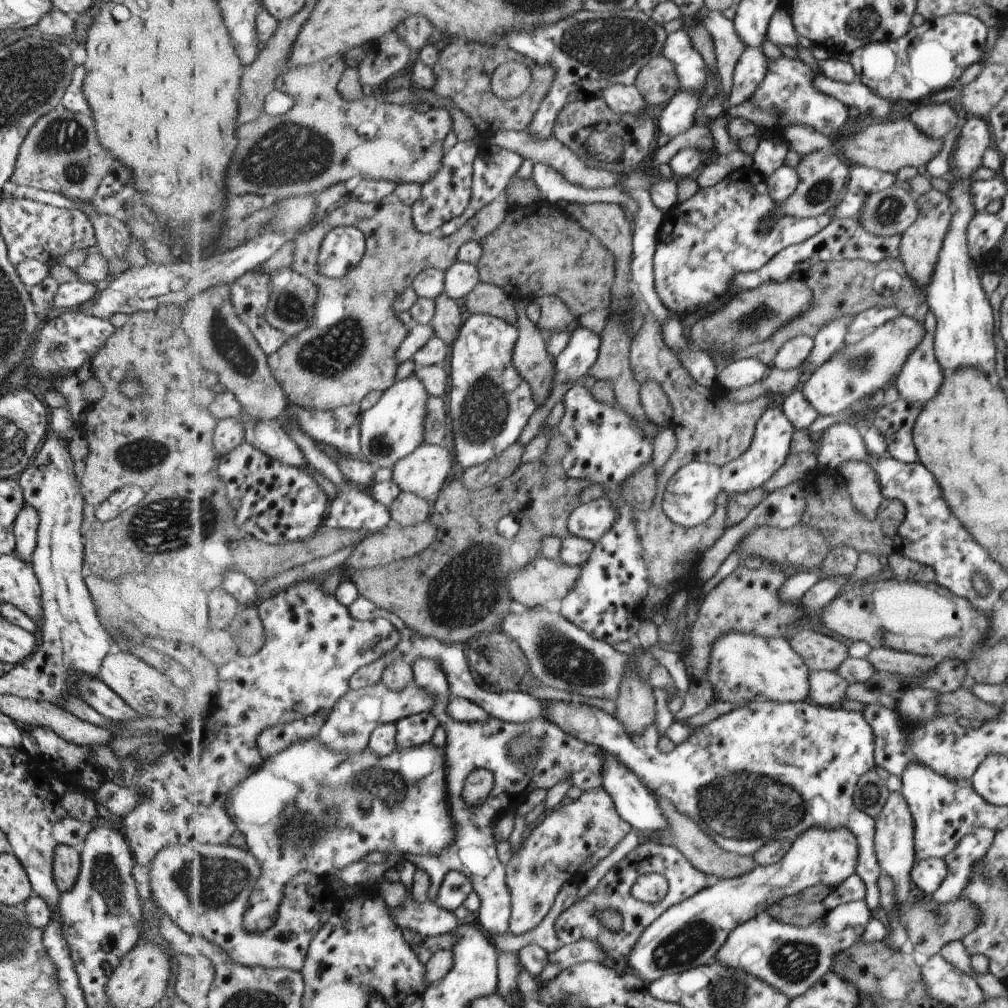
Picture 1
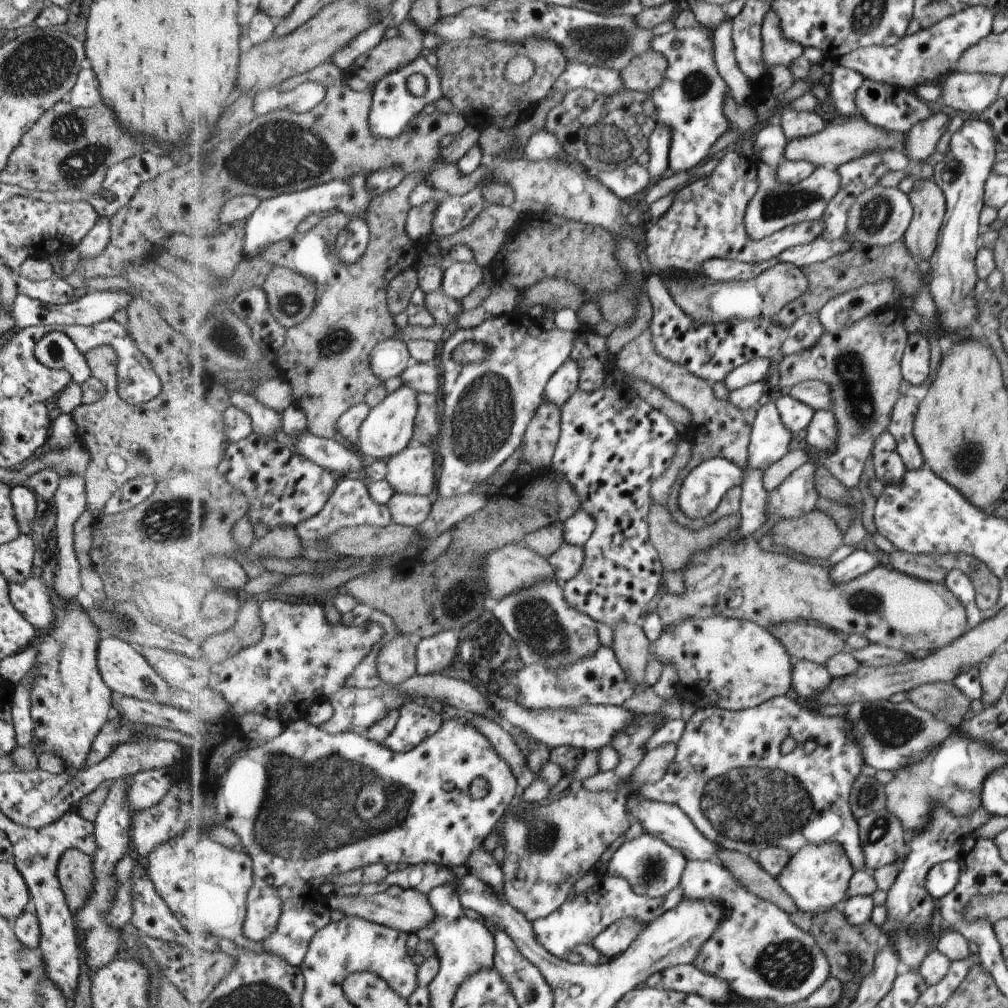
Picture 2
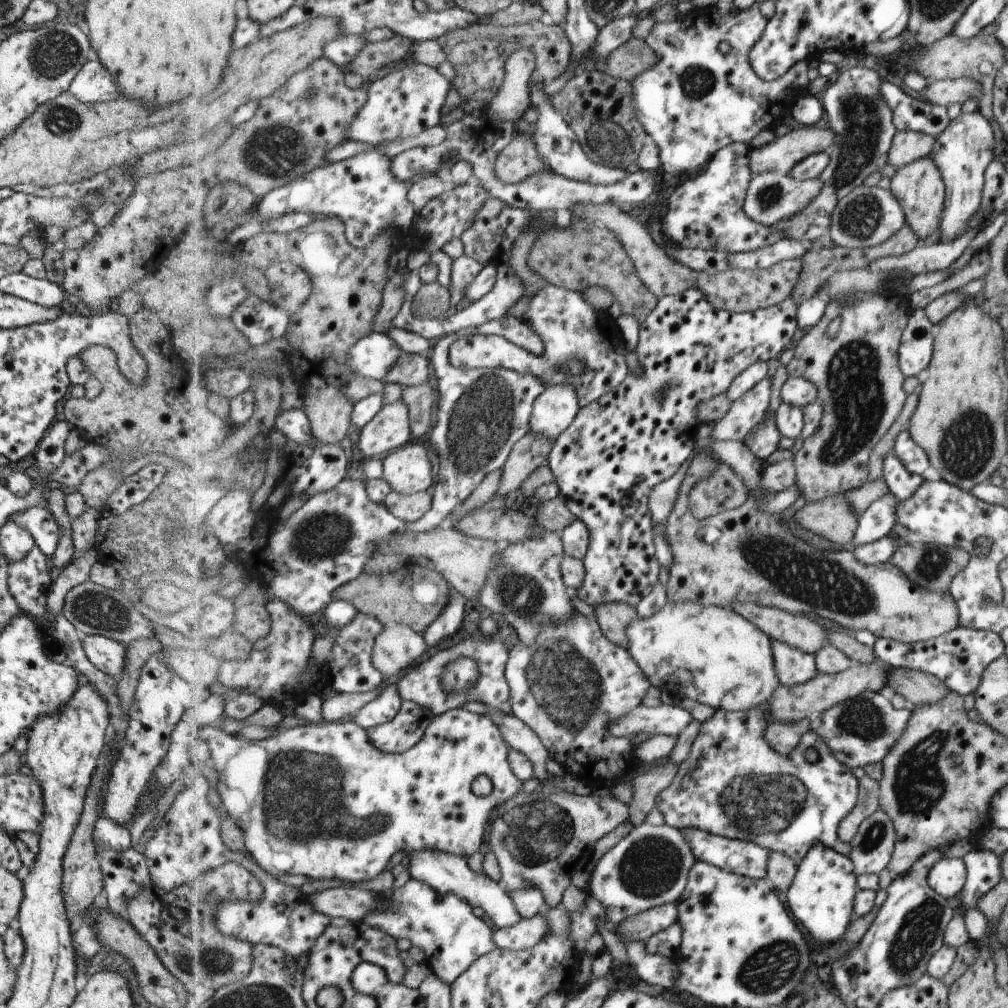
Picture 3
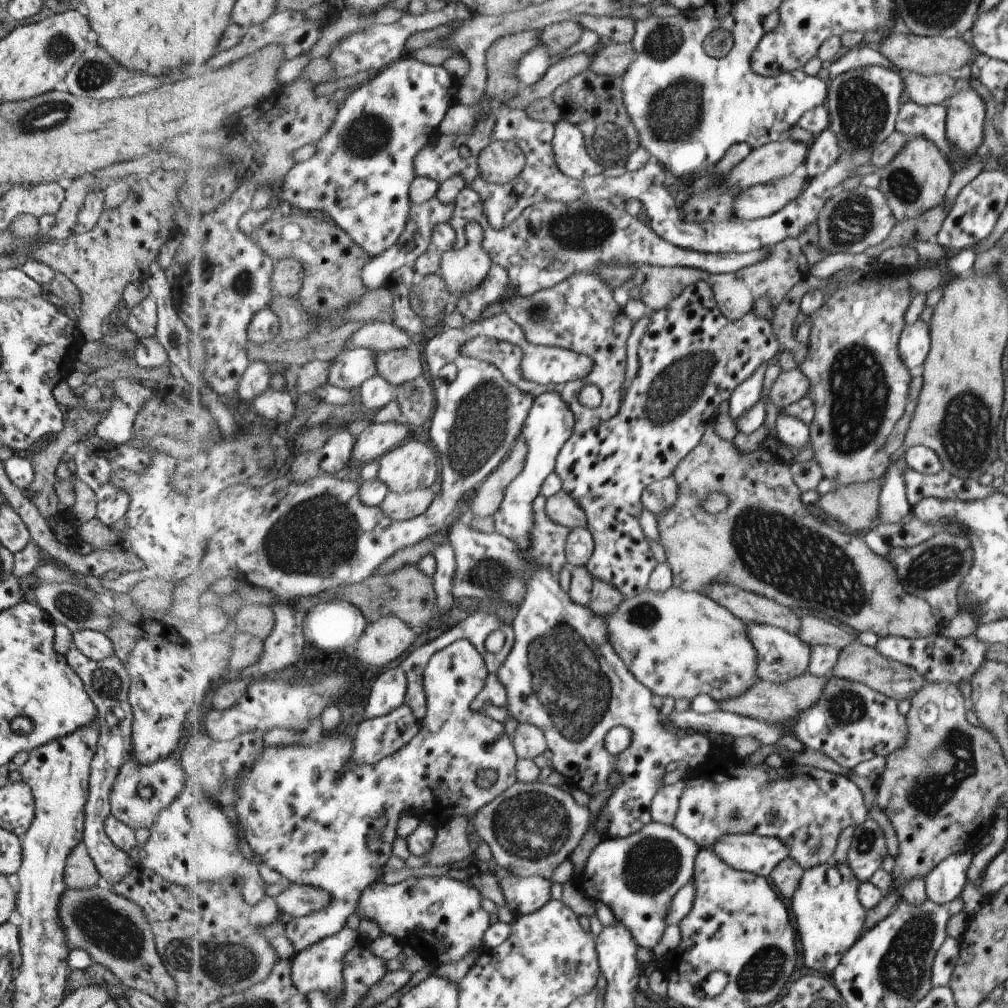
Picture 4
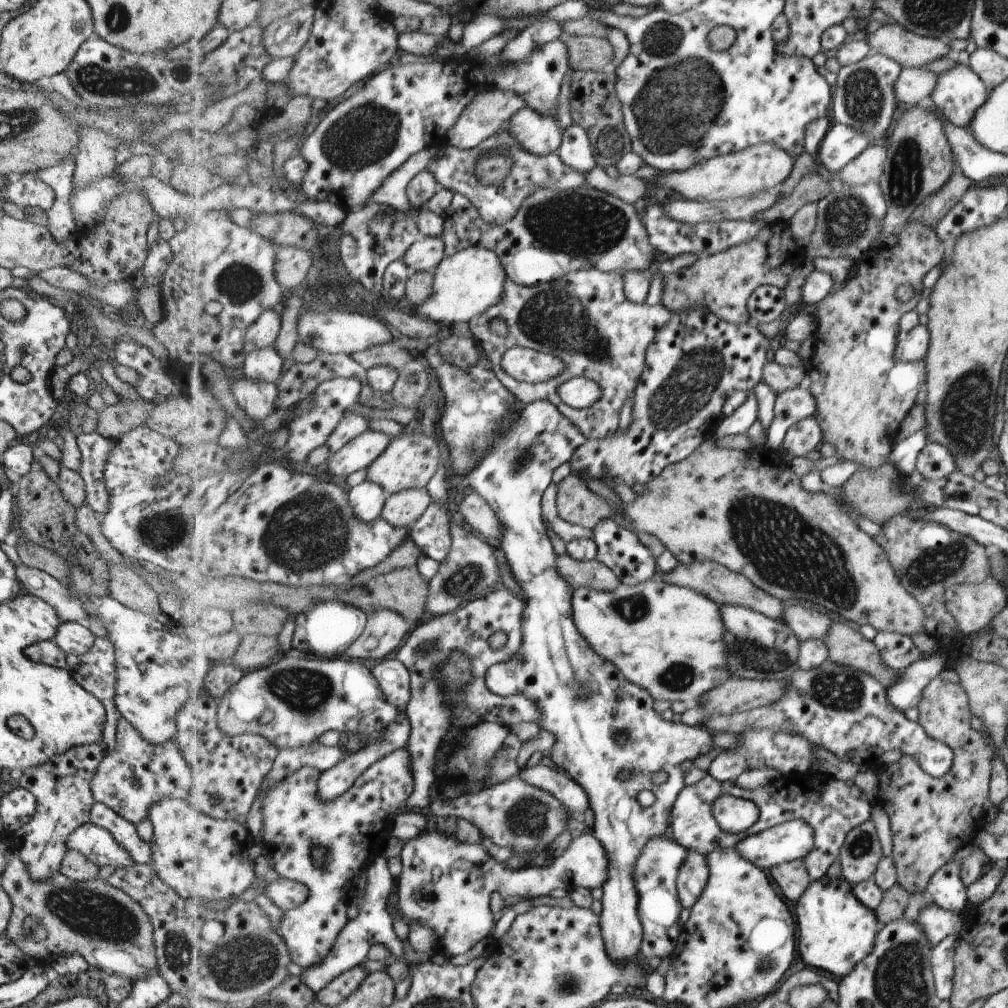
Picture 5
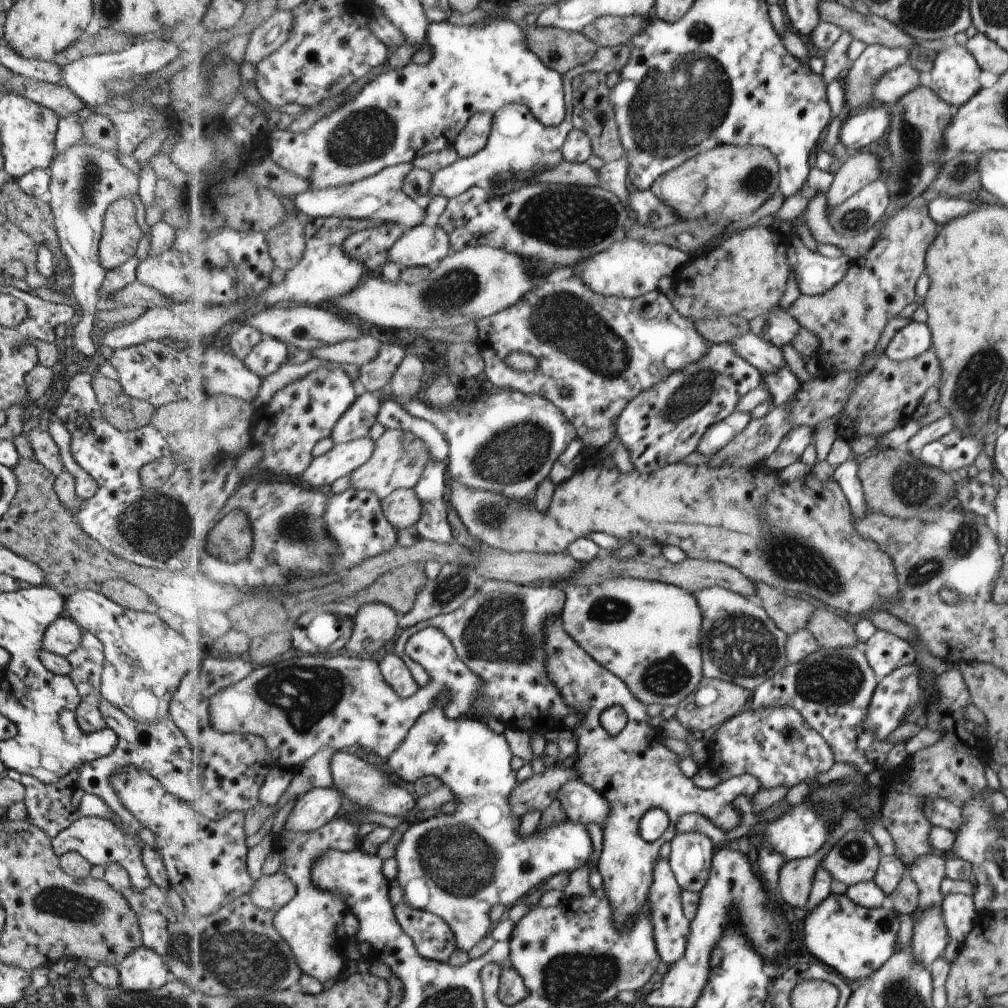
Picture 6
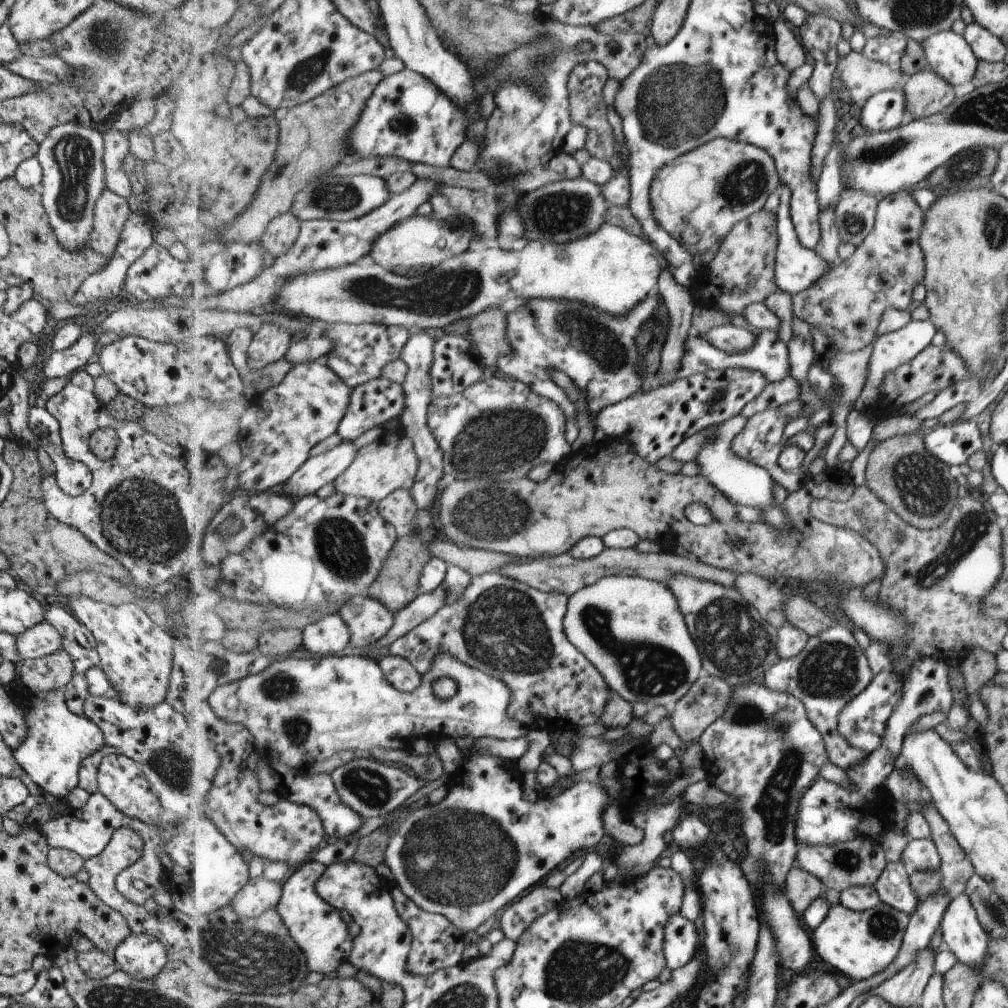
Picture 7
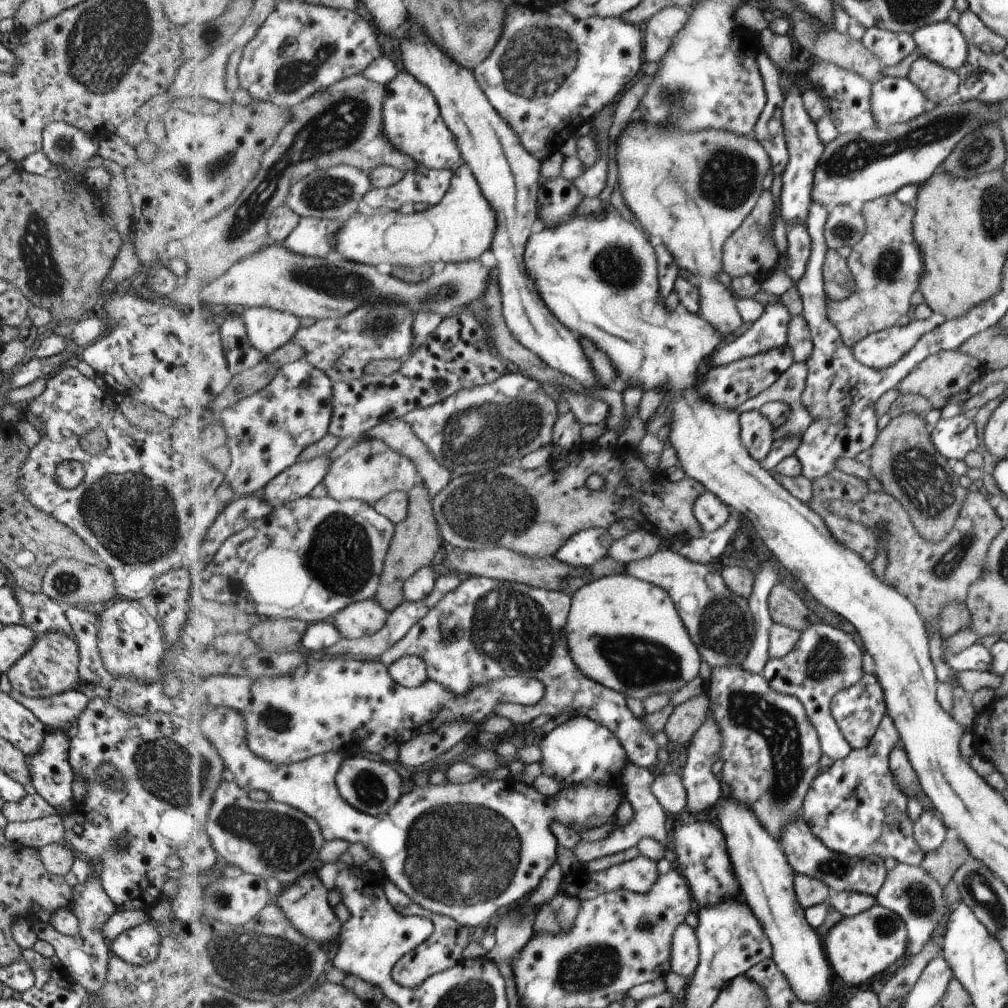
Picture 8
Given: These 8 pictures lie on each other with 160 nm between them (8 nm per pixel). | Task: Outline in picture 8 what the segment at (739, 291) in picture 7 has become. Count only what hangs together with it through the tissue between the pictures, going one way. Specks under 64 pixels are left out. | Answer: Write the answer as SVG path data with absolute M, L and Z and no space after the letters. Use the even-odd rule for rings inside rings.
M764 190L750 216L746 218L744 223L726 242L722 267L723 272L726 272L731 278L752 276L762 286L764 282L768 281L768 278L771 278L771 273L775 270L775 266L779 266L779 250L777 250L775 238L771 233L774 209L773 194L769 190Z

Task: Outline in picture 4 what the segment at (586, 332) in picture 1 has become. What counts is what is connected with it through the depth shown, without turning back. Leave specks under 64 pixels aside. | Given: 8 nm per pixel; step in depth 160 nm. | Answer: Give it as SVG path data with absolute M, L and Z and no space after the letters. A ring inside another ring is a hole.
M547 391L534 401L535 404L522 430L522 438L525 438L529 448L525 468L508 486L505 498L495 514L497 532L512 538L522 552L528 551L534 544L530 542L530 532L533 528L533 502L541 494L541 486L545 478L554 472L559 453L562 452L566 442L573 437L576 425L574 411L563 400L562 394Z

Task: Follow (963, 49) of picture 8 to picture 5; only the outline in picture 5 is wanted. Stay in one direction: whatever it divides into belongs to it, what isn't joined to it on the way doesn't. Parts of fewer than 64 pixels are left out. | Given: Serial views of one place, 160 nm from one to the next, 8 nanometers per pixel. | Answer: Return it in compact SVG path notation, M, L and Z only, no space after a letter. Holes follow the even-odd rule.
M957 63L953 69L942 72L936 78L933 92L929 96L928 103L945 117L951 125L956 127L969 126L970 120L977 110L987 100L987 92L983 81L971 70L969 66Z

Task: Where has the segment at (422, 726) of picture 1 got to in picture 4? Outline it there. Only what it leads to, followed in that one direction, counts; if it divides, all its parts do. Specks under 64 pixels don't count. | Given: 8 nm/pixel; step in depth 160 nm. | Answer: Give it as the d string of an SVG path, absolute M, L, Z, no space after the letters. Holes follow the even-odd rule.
M405 703L391 714L360 722L353 758L357 764L377 764L407 746L419 734L422 724Z

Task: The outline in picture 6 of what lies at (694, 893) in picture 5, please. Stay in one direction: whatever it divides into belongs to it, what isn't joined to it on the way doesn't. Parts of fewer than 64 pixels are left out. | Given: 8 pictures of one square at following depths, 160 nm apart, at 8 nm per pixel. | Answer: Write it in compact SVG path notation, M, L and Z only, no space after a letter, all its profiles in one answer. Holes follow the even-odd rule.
M677 833L671 842L670 863L685 891L700 893L708 883L716 844L701 833Z

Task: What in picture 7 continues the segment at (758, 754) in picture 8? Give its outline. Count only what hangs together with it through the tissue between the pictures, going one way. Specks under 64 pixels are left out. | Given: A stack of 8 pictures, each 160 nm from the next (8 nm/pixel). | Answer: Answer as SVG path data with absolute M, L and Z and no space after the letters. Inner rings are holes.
M754 682L733 688L734 693L727 712L699 739L707 758L706 772L723 792L739 798L734 807L742 817L743 832L747 838L747 852L741 861L741 868L747 880L753 884L753 888L772 883L777 889L783 889L788 873L798 864L799 803L805 791L819 779L819 772L830 762L830 756L822 732L811 722L806 706L795 695L773 691Z

